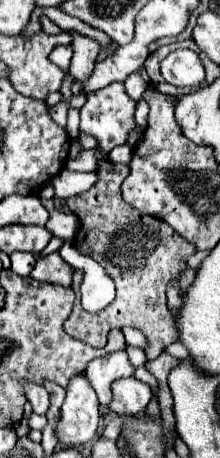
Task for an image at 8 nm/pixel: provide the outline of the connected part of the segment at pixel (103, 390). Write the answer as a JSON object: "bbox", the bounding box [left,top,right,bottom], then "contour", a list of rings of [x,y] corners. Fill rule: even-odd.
{"bbox":[84,350,134,406],"contour":[[[120,350],[116,354],[106,354],[102,358],[88,362],[88,368],[84,374],[90,386],[94,388],[100,404],[106,406],[112,398],[112,390],[110,390],[112,382],[126,376],[134,376],[134,366],[128,362],[128,354]]]}

